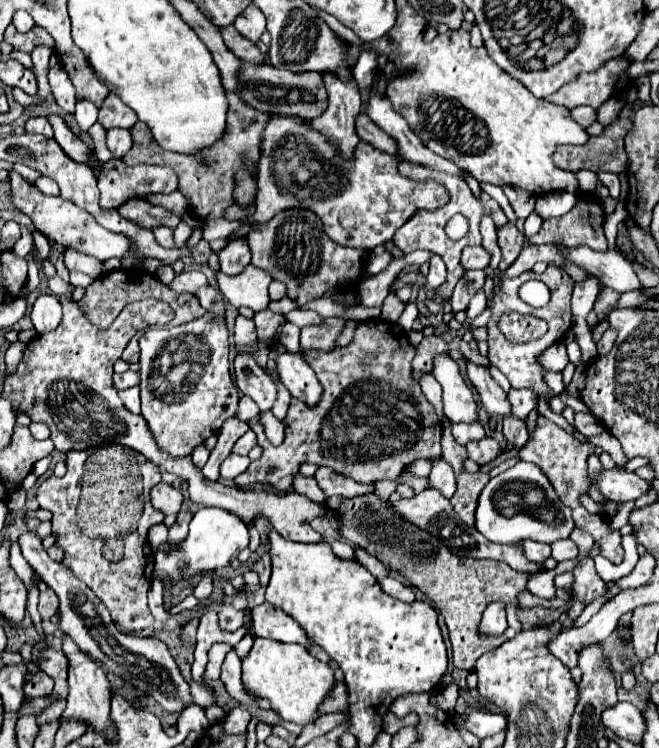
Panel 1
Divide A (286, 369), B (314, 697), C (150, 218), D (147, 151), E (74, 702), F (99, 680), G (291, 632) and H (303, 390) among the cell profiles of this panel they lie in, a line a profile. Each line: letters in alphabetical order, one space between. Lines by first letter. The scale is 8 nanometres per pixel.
A H
B
C
D
E F
G

